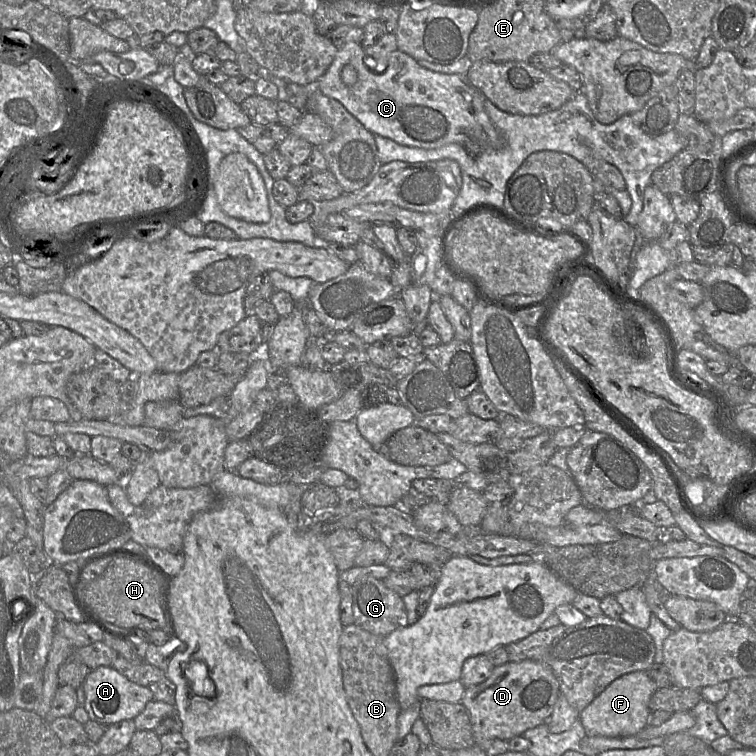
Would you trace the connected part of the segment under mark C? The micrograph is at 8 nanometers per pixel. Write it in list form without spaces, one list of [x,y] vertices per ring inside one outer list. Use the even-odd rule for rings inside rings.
[[[348,42],[343,47],[337,50],[336,55],[332,63],[326,70],[326,72],[315,81],[315,89],[319,89],[322,94],[328,96],[329,98],[333,98],[339,101],[344,106],[344,108],[350,114],[352,114],[373,135],[380,135],[385,138],[389,138],[394,142],[403,146],[417,147],[423,149],[434,149],[434,148],[442,147],[447,144],[458,143],[462,145],[465,149],[475,153],[476,156],[478,156],[485,148],[498,149],[504,146],[505,141],[502,135],[500,134],[498,129],[494,126],[494,124],[492,123],[492,121],[490,120],[489,116],[487,115],[484,109],[483,100],[481,99],[480,92],[474,89],[468,83],[468,81],[464,76],[456,75],[456,74],[443,74],[423,68],[418,64],[417,60],[415,60],[408,54],[398,49],[396,51],[393,51],[388,56],[387,67],[382,73],[373,72],[370,69],[374,71],[374,67],[372,66],[372,64],[365,65],[364,47],[361,45],[361,43]],[[345,65],[353,66],[357,72],[357,76],[358,76],[357,82],[352,86],[345,85],[341,80],[341,76],[340,76],[341,69]]]

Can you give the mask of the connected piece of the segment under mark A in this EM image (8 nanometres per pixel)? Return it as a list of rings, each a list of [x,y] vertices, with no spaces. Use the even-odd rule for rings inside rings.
[[[100,666],[91,670],[85,678],[83,690],[84,708],[90,720],[104,725],[112,725],[128,719],[133,720],[144,710],[148,702],[154,700],[149,686],[141,686],[130,681],[112,666]]]

